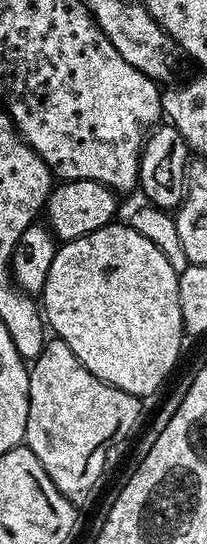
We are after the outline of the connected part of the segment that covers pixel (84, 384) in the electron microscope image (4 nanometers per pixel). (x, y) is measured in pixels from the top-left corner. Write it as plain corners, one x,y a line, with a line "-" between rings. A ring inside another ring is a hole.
49,338
45,342
42,353
37,359
31,360
28,373
30,381
30,409
26,417
26,433
24,443
42,461
42,469
54,481
54,485
61,491
71,503
83,505
88,499
88,494
96,487
104,466
108,463
108,450
119,439
124,439
132,431
132,426
140,419
141,400
137,396
126,393
90,373
74,357
70,345
66,345
60,339

